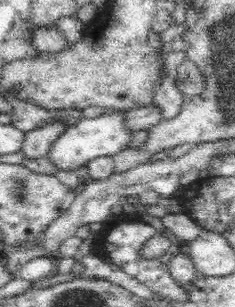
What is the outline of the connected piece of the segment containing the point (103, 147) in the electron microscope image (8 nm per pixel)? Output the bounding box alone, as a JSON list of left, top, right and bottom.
[46,112,132,173]

